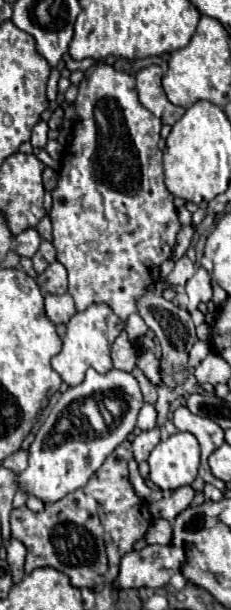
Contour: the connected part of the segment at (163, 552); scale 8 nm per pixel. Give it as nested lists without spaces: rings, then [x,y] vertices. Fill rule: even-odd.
[[[173,544],[145,546],[143,550],[133,550],[121,558],[121,572],[115,584],[121,588],[163,588],[185,562],[187,556],[183,548]]]

